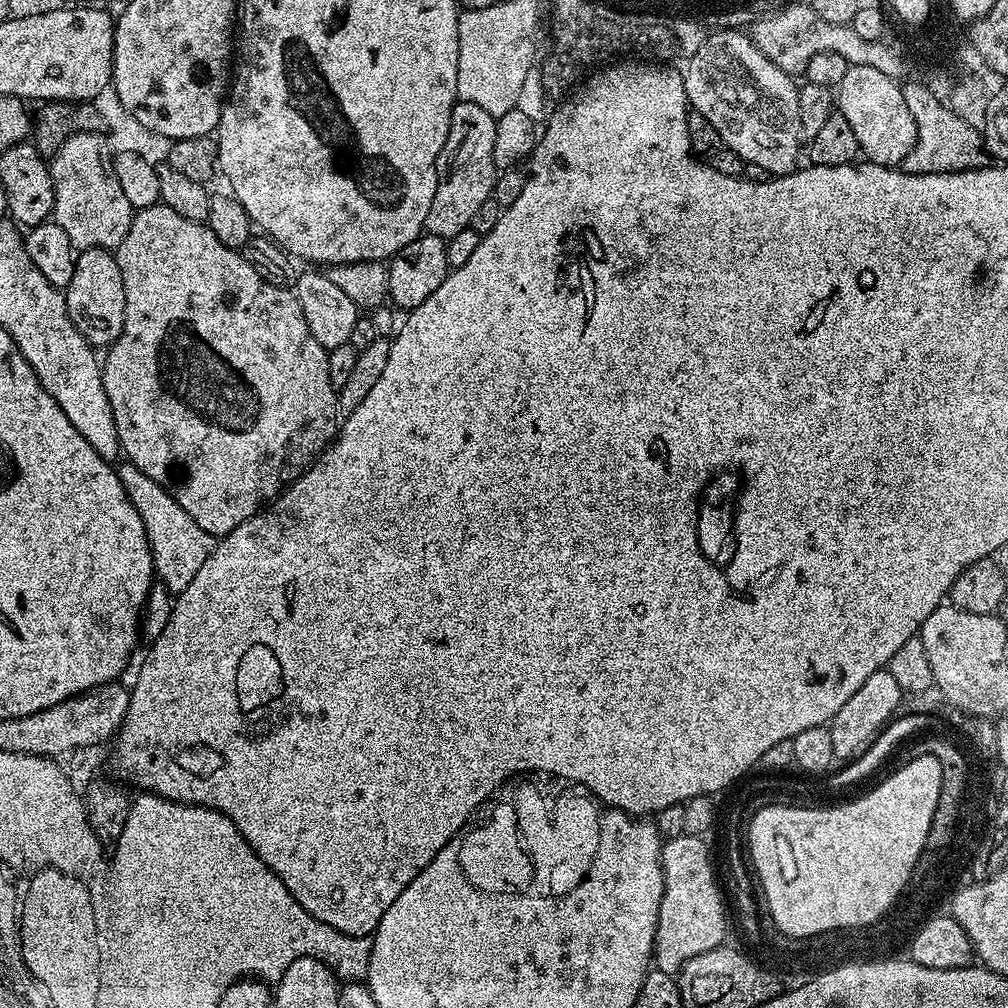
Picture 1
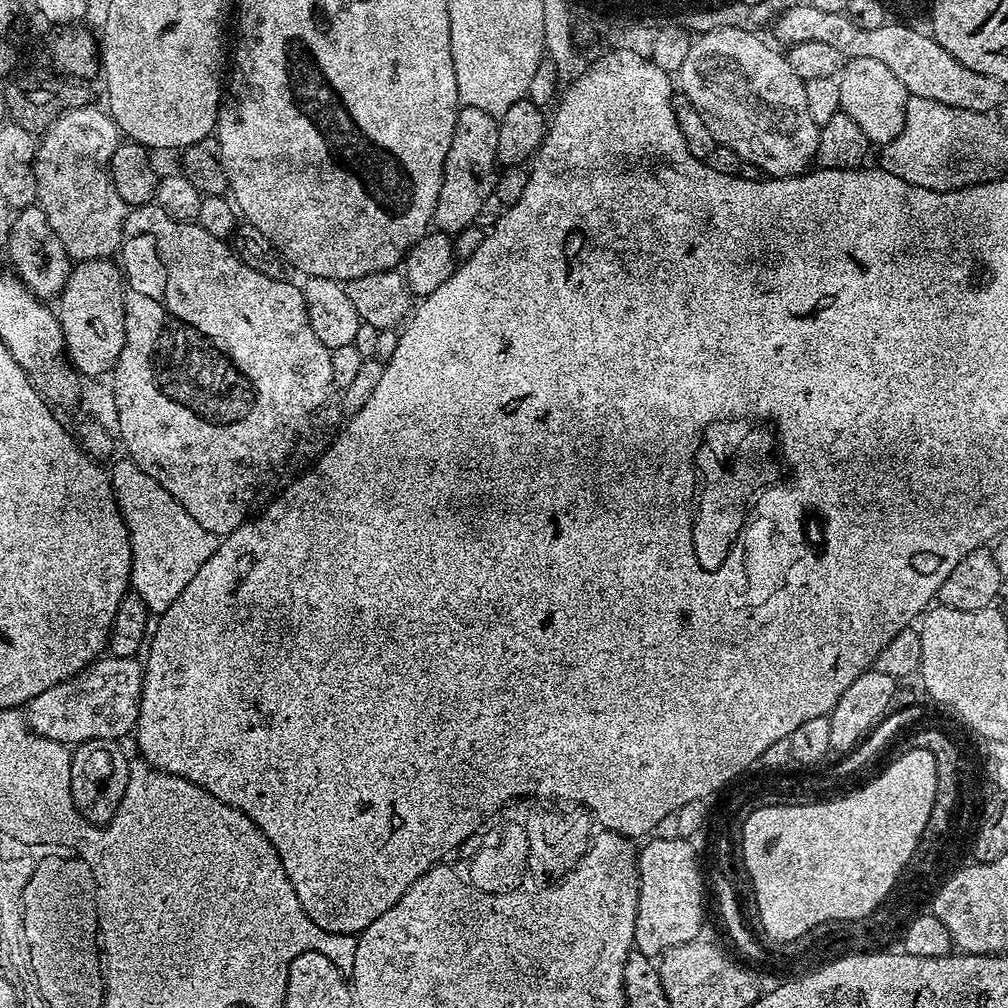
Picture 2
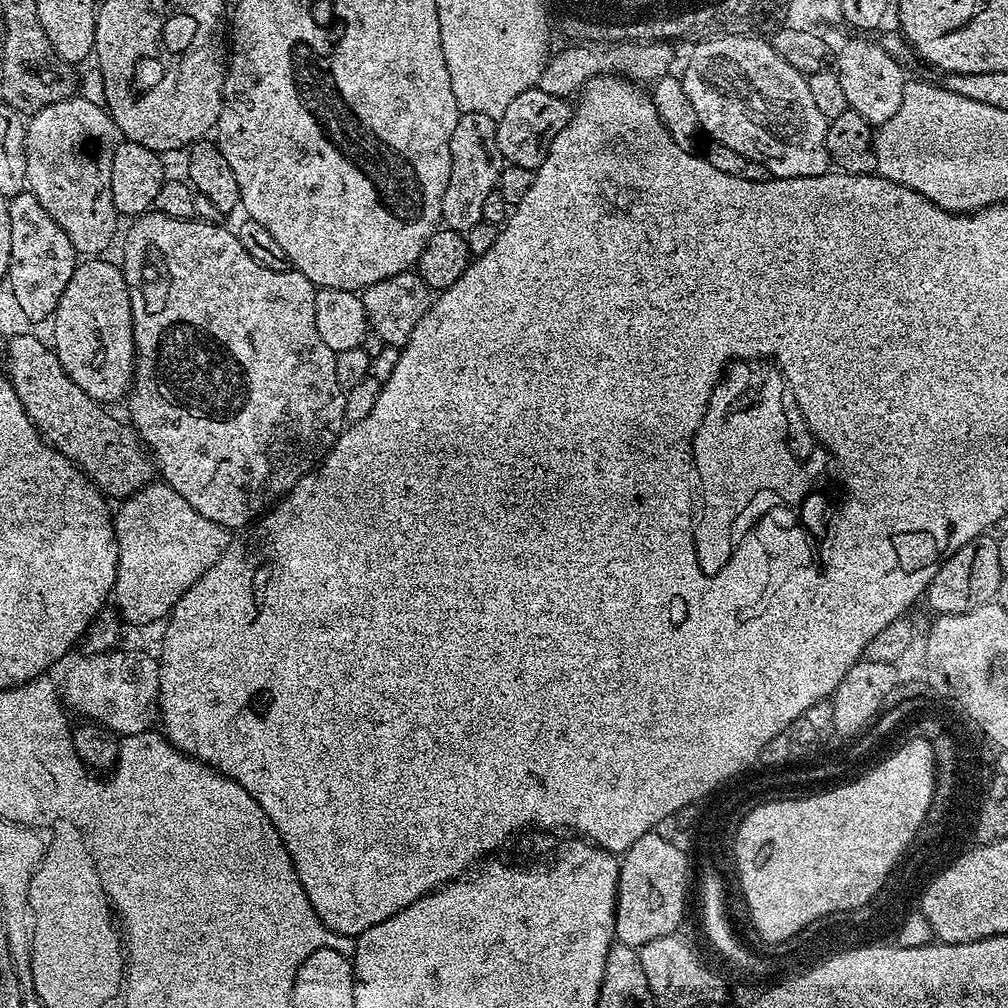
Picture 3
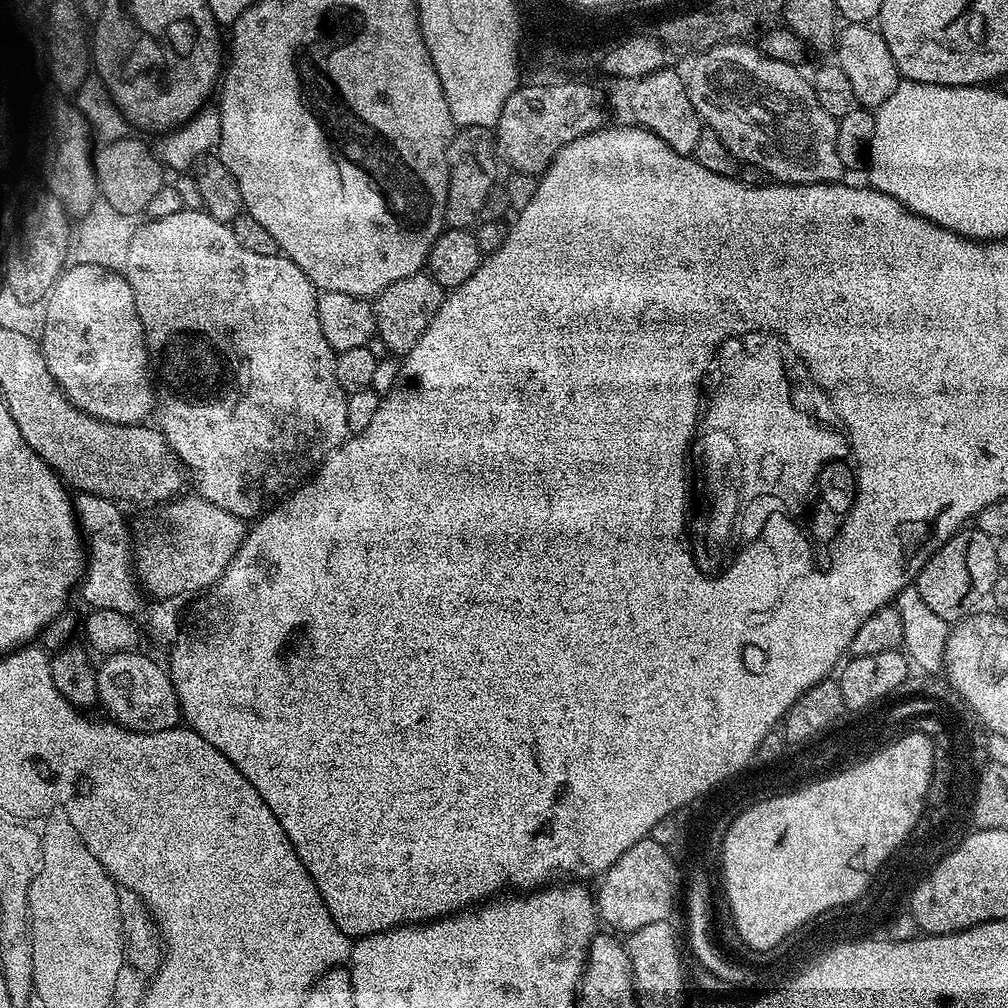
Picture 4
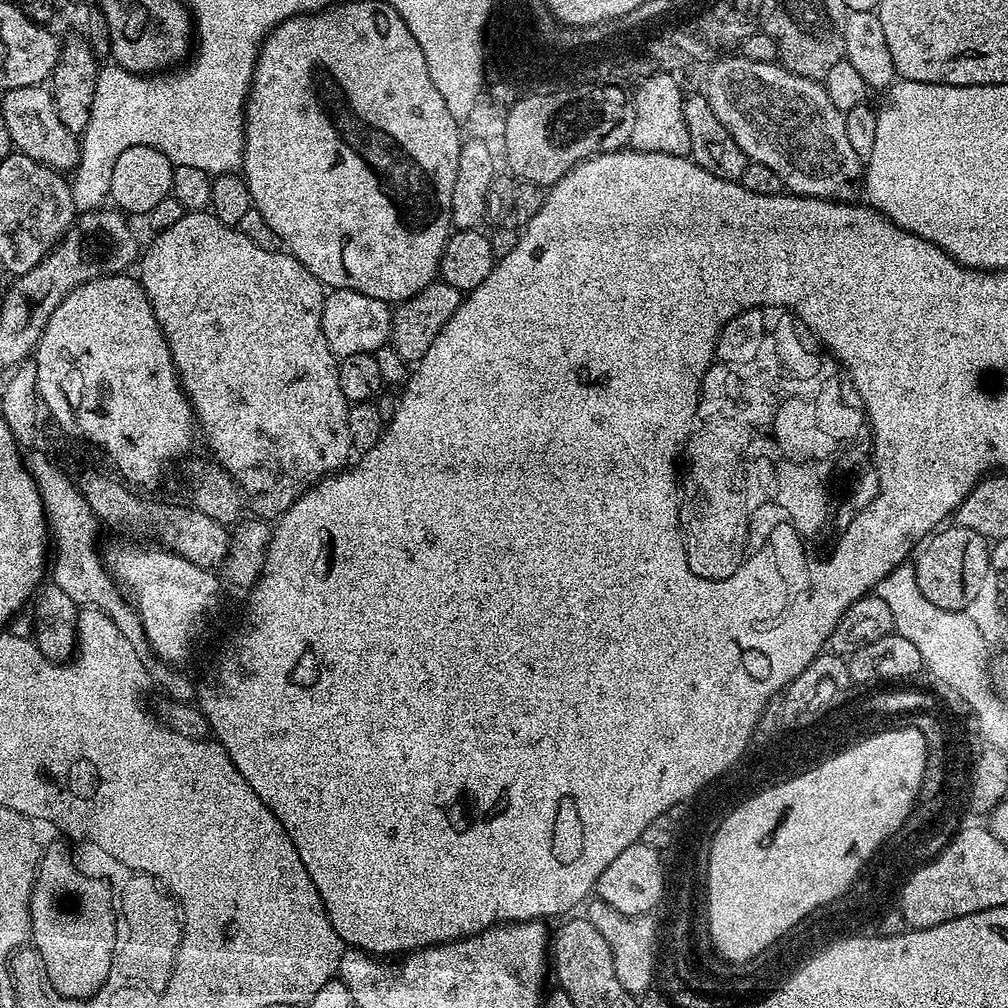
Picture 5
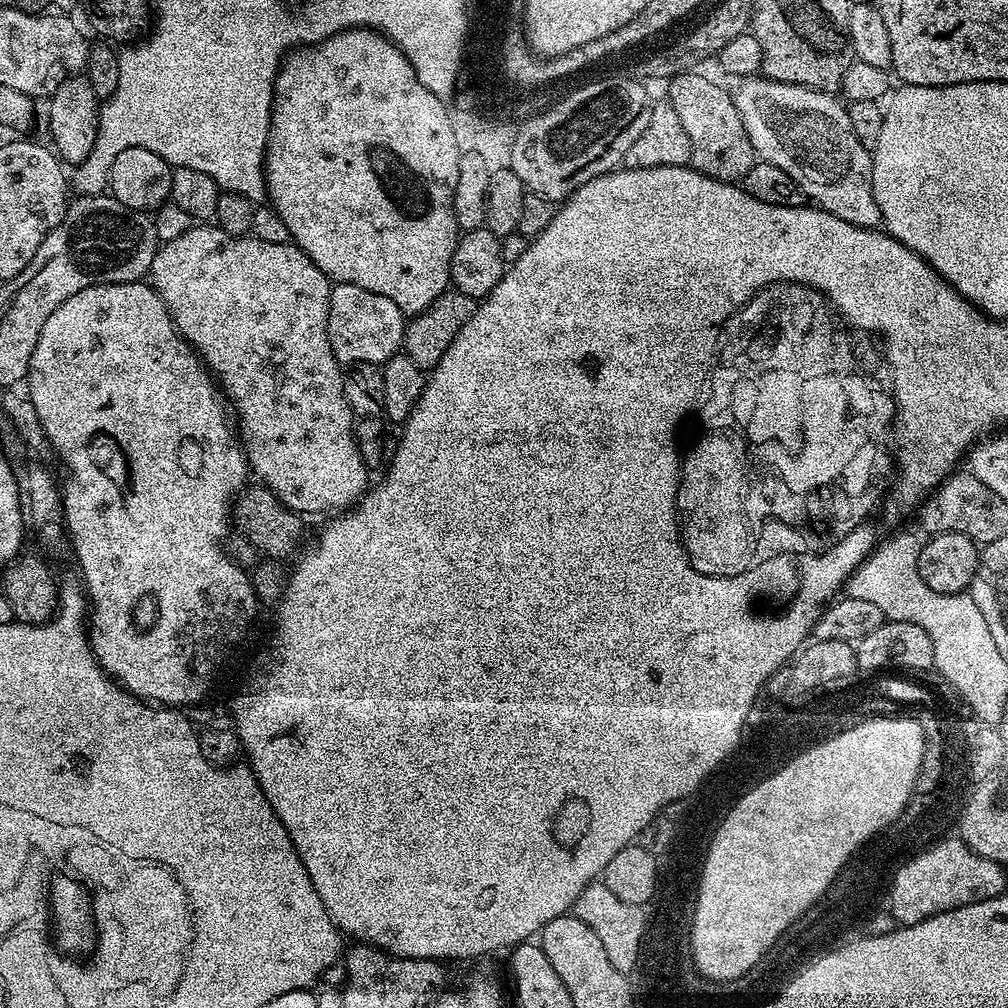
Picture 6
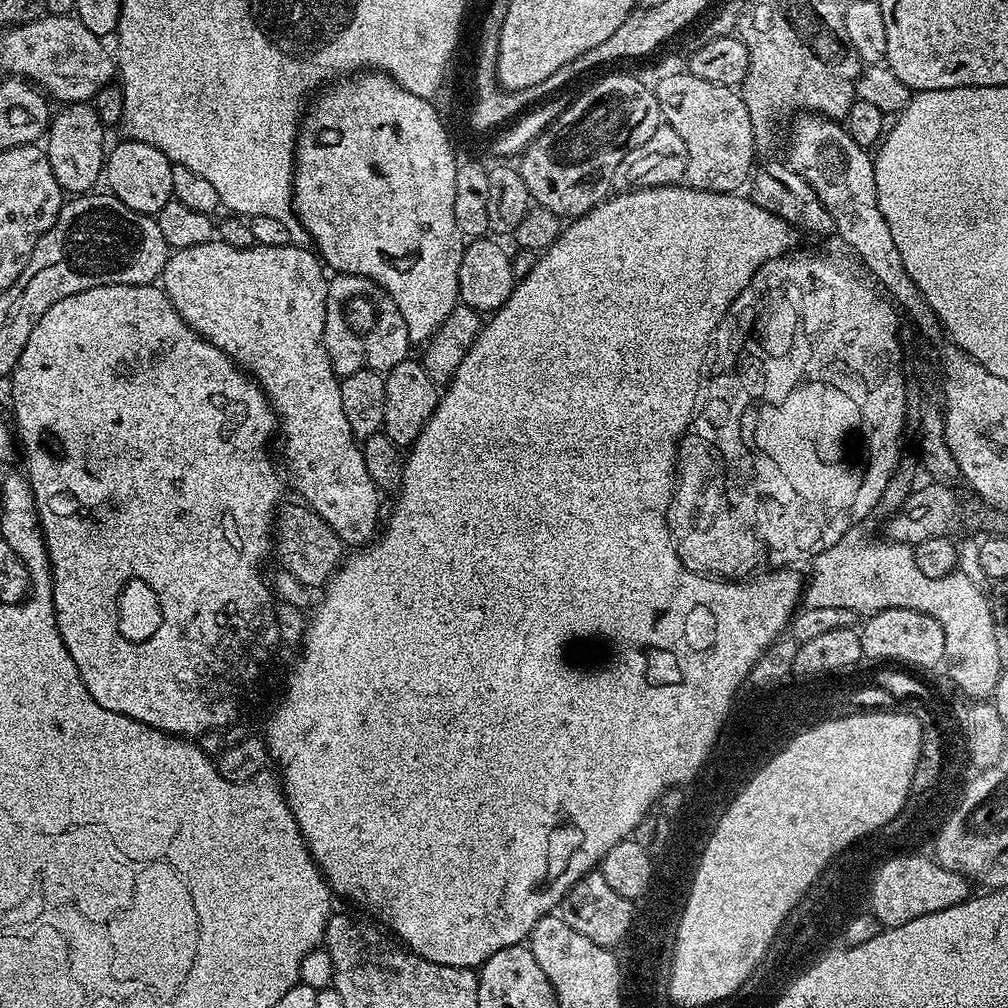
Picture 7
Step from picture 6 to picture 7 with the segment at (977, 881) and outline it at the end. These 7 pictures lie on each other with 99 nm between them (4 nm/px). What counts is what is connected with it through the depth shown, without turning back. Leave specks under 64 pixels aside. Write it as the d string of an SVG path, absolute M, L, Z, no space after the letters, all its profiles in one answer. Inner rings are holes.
M901 854L887 861L888 869L880 872L878 887L874 890L874 914L879 921L889 920L897 924L900 920L912 920L913 914L934 914L969 899L968 877L954 870L946 870L935 859L916 854Z

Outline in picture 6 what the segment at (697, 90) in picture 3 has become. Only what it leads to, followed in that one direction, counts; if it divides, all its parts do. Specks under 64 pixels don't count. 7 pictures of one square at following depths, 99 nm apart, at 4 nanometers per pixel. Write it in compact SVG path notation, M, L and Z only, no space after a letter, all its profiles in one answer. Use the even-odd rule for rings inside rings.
M763 74L741 79L737 84L740 85L734 88L734 99L738 118L746 128L746 138L750 138L750 146L757 157L763 163L778 166L782 174L796 183L801 197L808 199L809 196L812 199L809 201L815 207L859 228L879 229L882 221L872 189L872 153L869 148L862 146L862 142L858 142L850 126L847 107L839 99L836 101L835 95L806 86L769 80Z

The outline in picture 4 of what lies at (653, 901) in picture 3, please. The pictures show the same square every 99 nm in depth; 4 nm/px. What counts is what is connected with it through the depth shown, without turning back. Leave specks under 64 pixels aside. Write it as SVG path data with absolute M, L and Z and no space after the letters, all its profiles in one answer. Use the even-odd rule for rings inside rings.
M645 838L630 846L630 850L626 850L626 854L622 854L622 858L599 877L600 889L594 892L599 919L617 928L612 930L620 934L650 926L650 922L668 920L676 904L672 887L676 864L674 856L672 858L656 838Z

